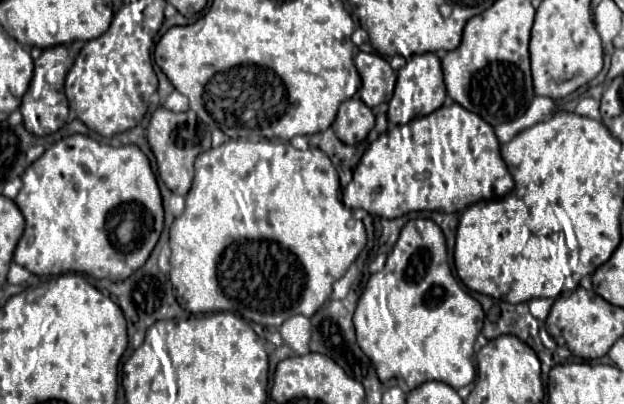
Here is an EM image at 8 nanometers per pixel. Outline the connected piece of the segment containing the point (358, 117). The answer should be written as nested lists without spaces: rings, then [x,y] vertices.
[[[353,97],[341,103],[339,115],[333,123],[333,131],[343,143],[355,145],[367,137],[373,125],[375,125],[375,115],[371,113],[371,109],[361,99]]]

